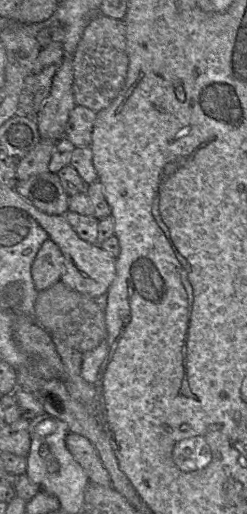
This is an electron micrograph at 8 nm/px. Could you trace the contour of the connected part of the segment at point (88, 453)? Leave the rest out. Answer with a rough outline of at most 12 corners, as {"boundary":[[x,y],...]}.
{"boundary":[[69,433],[66,447],[89,481],[112,487],[95,446]]}

